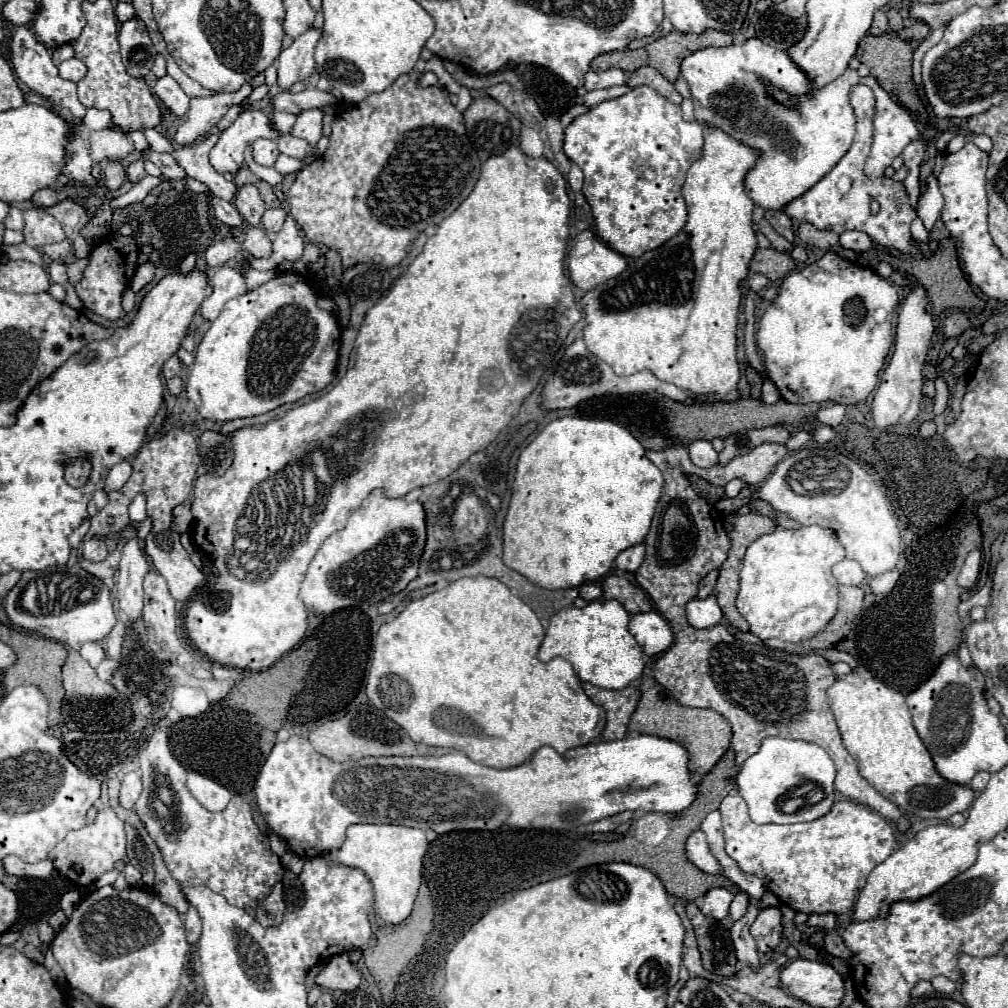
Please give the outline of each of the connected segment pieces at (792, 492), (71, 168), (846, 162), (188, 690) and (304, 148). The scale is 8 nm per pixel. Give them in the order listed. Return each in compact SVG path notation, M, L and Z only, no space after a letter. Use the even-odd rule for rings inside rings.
M802 448L788 454L768 480L758 488L758 496L778 512L786 512L802 526L818 524L834 530L846 556L862 564L868 576L892 570L900 556L900 528L892 506L874 478L854 460L826 448Z
M74 136L74 138L70 140L68 152L72 154L72 158L66 162L62 174L68 176L68 178L74 180L74 182L80 182L80 184L88 186L88 188L96 188L98 182L96 182L94 176L92 176L92 166L94 166L94 164L92 164L92 160L90 160L90 156L88 156L88 146L82 142L80 136Z
M856 84L850 92L850 102L852 102L854 114L858 118L852 148L842 156L842 160L820 182L816 182L802 196L788 202L784 206L784 212L790 218L810 222L816 228L834 230L838 234L842 234L846 230L860 230L860 232L866 232L874 242L878 242L882 246L890 246L904 254L912 254L912 252L916 252L916 242L910 234L910 224L916 218L916 210L912 206L908 206L908 194L904 190L904 184L894 182L892 178L870 180L864 174L864 162L870 154L874 133L874 94L868 86ZM870 200L876 200L880 204L878 214L870 214Z
M178 686L174 688L174 698L172 698L172 708L182 716L200 716L208 710L208 698L202 688L192 688L192 686Z
M292 134L280 136L278 138L278 148L280 148L282 154L292 156L292 158L298 158L298 160L304 160L306 154L308 154L308 150L310 150L310 146L308 146L306 140L300 140L300 138L292 136Z

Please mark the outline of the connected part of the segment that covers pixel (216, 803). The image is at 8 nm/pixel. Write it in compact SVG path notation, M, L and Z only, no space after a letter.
M198 772L188 774L188 790L210 812L222 812L228 806L230 796L232 796L230 790L226 790L222 784L214 782Z

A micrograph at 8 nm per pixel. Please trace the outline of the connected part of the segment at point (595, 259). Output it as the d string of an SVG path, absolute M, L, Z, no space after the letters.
M584 234L584 236L590 236L594 248L586 256L570 256L568 270L570 270L572 282L578 288L592 290L598 284L604 284L606 280L620 276L628 264L622 254L612 250L608 244L604 244L596 236L592 234Z

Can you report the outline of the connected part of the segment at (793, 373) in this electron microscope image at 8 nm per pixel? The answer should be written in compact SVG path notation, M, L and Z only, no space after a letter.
M826 252L818 262L808 264L804 270L792 272L782 280L778 298L758 324L756 344L764 354L768 378L788 402L856 404L864 400L876 388L878 372L893 346L892 319L898 304L900 296L889 279L840 258L836 252Z

